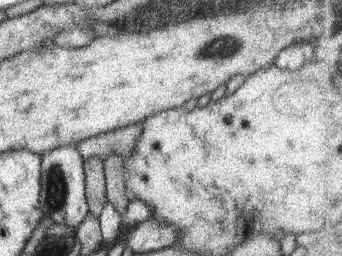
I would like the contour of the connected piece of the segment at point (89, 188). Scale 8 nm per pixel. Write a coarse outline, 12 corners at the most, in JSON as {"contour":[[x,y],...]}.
{"contour":[[103,161],[83,162],[89,211],[99,217],[107,202]]}

